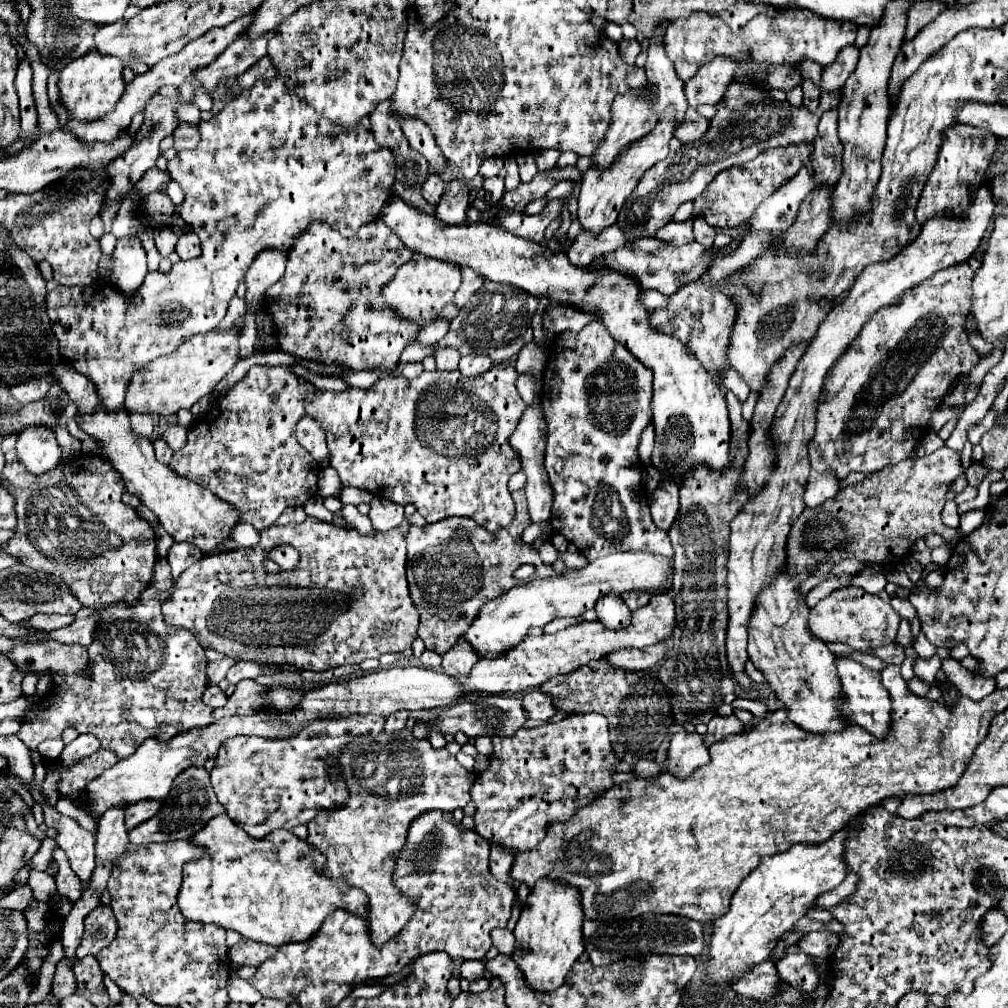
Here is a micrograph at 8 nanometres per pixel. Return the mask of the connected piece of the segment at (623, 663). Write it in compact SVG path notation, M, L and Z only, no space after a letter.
M657 643L647 649L619 649L615 653L609 653L605 661L625 671L639 671L639 669L649 669L657 661L661 661L665 651L667 651L665 643Z

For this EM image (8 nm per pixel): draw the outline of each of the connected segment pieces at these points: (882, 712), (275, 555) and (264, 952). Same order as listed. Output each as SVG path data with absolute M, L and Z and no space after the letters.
M837 657L835 663L837 663L839 679L841 679L841 689L843 689L843 697L839 697L839 705L841 705L839 711L851 723L857 723L859 727L867 729L875 737L883 737L887 733L889 725L891 725L891 717L889 717L891 701L889 701L889 693L881 685L879 671L867 669L861 663L857 663L855 659L849 659L849 657Z
M279 545L275 547L271 553L269 553L269 559L275 561L281 569L289 571L289 569L295 569L297 563L299 563L299 553L291 547L291 545Z
M241 939L237 945L229 949L229 961L237 965L261 965L263 961L271 959L277 953L273 945L263 945L251 939Z

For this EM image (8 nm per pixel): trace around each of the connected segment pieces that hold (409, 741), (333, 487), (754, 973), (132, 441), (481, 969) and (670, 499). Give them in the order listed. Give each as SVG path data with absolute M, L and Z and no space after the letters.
M411 731L403 733L385 733L371 737L371 739L357 739L357 743L349 745L343 755L333 765L333 759L329 759L329 771L331 777L343 775L351 793L351 799L345 807L337 809L335 813L321 813L321 819L313 819L307 829L309 837L307 843L315 845L325 857L327 857L327 877L343 877L349 885L359 887L367 893L369 905L371 905L371 917L369 917L369 929L375 945L383 945L385 941L393 939L407 919L415 913L415 905L411 899L401 895L399 889L391 883L391 871L397 859L397 853L405 845L405 835L409 823L423 811L429 809L443 809L453 811L457 807L465 807L471 801L471 785L475 777L471 777L453 755L449 755L447 749L433 749L429 741L417 741L411 737Z
M323 467L319 471L319 495L321 497L331 497L335 495L339 489L339 477L335 473L335 469L331 467Z
M763 961L759 965L753 965L751 969L747 969L747 973L743 977L739 977L739 981L731 981L733 991L737 991L743 997L749 999L759 999L759 1001L769 1001L777 989L779 975L775 971L775 967L769 961Z
M57 365L55 377L59 385L69 393L69 397L79 405L79 425L85 433L89 433L95 439L101 439L103 443L103 457L123 475L123 481L127 485L127 491L143 501L145 507L149 507L159 523L165 527L165 531L175 541L187 541L195 543L203 553L211 551L219 543L223 543L231 527L237 523L239 513L227 505L225 501L217 499L211 491L195 485L193 481L185 481L183 477L177 477L167 465L159 463L153 455L153 445L149 439L137 437L129 427L129 417L125 411L121 413L105 413L103 405L99 403L99 397L95 393L95 385L89 377L75 369L65 369L65 365Z
M467 960L461 965L461 977L467 981L479 981L485 977L485 965L481 961Z
M663 479L651 497L651 515L659 529L669 531L679 513L679 485L671 479Z

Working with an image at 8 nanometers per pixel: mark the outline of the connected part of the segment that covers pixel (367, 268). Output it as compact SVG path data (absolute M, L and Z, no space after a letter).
M379 219L363 225L355 237L341 237L329 225L315 221L305 229L291 249L293 251L287 255L285 275L271 289L267 289L265 295L265 309L275 321L279 347L303 359L345 363L355 371L379 367L393 369L399 363L401 351L415 339L421 327L399 319L393 311L389 311L385 299L381 297L381 287L393 279L403 263L413 257L411 249L403 249L403 241L399 241L399 237L395 237Z

